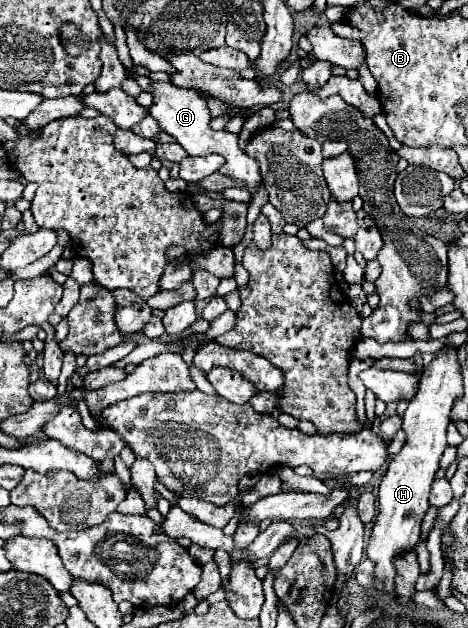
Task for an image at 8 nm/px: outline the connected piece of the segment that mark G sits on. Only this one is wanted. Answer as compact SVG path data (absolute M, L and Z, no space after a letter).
M154 81L150 93L152 93L150 115L158 121L158 125L164 133L172 135L176 139L176 143L180 143L184 147L184 151L188 155L192 155L192 151L196 151L196 155L218 153L226 159L226 165L220 169L220 173L244 181L250 193L254 193L258 189L258 185L262 181L260 171L258 171L258 163L252 157L248 157L244 151L240 151L238 135L228 133L228 131L212 131L210 129L210 119L212 117L210 117L208 105L196 91L180 89L176 85L168 83L168 81Z

